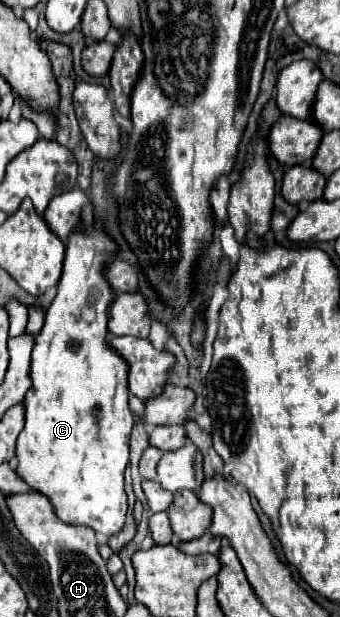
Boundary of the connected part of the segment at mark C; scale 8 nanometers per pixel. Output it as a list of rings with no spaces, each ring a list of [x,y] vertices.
[[[90,225],[74,233],[66,245],[64,273],[58,283],[58,293],[46,309],[46,321],[32,349],[32,387],[24,397],[24,429],[16,445],[16,473],[34,491],[46,495],[54,505],[60,521],[86,525],[100,537],[110,537],[124,527],[126,491],[124,469],[128,463],[128,439],[134,427],[134,417],[128,409],[128,365],[106,345],[108,335],[108,305],[114,291],[104,279],[104,265],[116,253],[116,243],[98,227]]]

